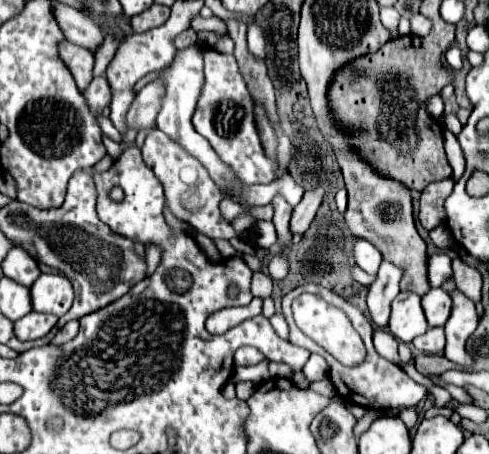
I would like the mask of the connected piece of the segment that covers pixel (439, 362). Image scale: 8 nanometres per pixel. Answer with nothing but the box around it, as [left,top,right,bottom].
[414,356,456,376]

